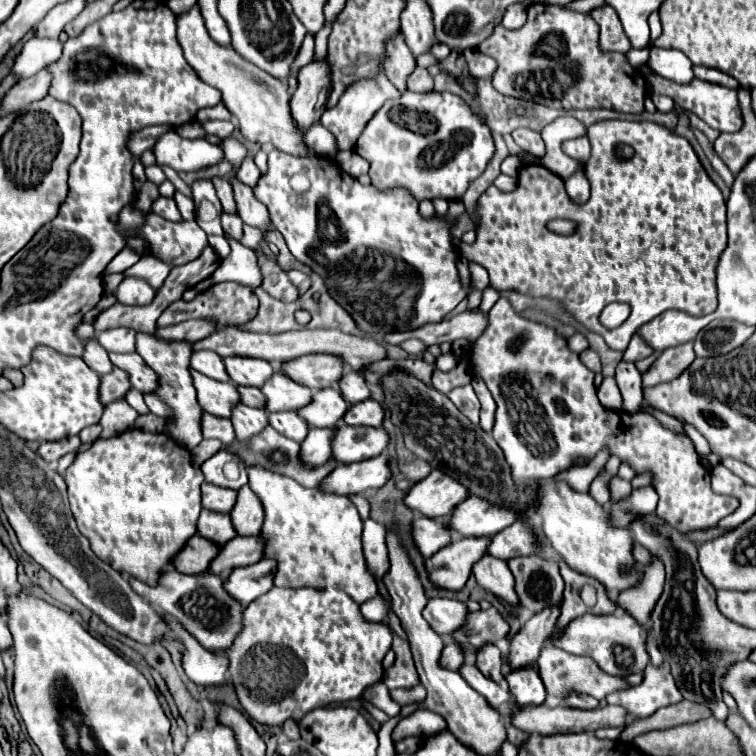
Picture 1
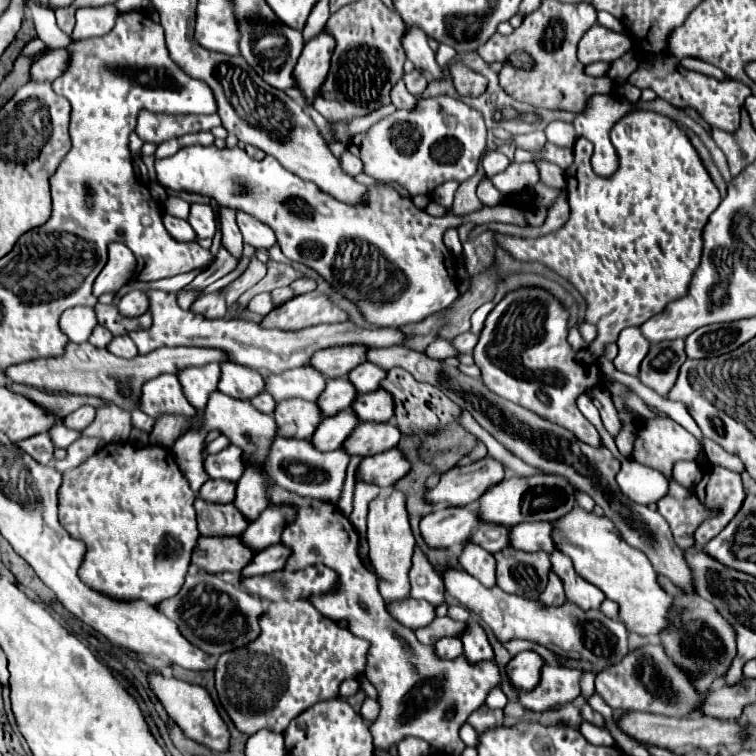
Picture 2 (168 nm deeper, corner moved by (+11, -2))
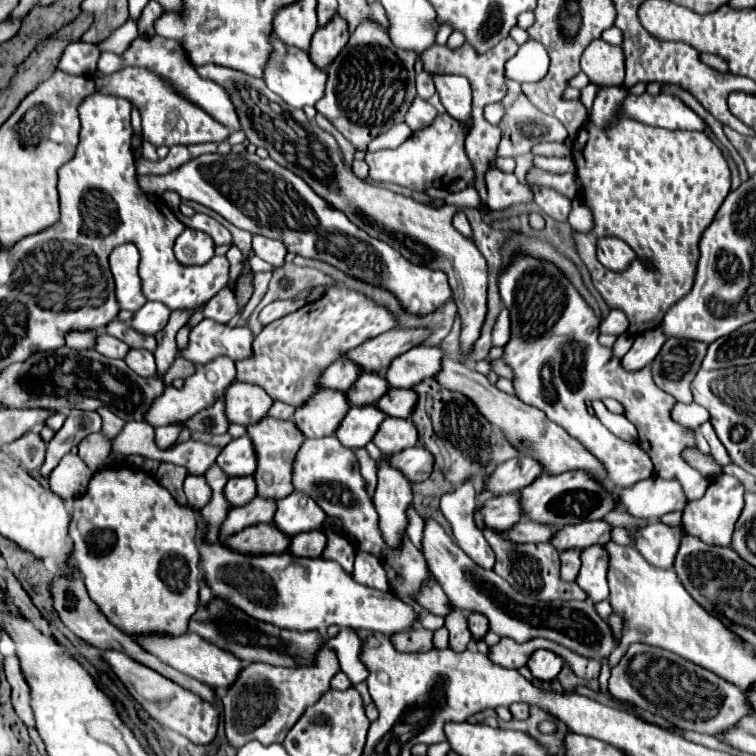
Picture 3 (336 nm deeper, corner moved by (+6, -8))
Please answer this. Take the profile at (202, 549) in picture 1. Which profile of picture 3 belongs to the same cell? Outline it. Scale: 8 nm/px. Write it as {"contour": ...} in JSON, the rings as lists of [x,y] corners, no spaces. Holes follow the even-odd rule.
{"contour":[[[254,524],[230,536],[226,544],[238,552],[264,554],[264,552],[286,552],[290,540],[292,538],[278,530],[274,524]]]}

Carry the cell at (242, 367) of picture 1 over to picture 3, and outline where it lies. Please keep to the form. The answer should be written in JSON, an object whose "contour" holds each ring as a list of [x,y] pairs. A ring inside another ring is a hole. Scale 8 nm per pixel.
{"contour":[[[234,382],[226,390],[226,416],[234,424],[252,426],[268,414],[272,402],[274,400],[256,384]]]}

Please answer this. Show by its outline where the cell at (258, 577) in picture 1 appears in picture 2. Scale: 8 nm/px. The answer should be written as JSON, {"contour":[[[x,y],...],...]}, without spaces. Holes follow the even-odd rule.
{"contour":[[[281,544],[269,546],[269,550],[261,550],[261,554],[255,554],[249,566],[241,570],[241,578],[253,578],[253,576],[265,576],[271,572],[277,572],[285,566],[285,550],[281,550]]]}

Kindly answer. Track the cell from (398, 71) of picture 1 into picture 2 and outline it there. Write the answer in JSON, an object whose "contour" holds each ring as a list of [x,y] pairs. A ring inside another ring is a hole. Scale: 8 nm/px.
{"contour":[[[403,80],[395,82],[395,86],[391,88],[391,104],[393,104],[395,108],[413,108],[415,102],[417,102],[417,98],[413,98],[413,96],[407,92]]]}

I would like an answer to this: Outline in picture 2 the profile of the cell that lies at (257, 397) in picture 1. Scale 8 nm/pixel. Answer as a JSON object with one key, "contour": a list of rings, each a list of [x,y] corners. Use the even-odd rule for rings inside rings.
{"contour":[[[265,392],[257,394],[257,398],[251,398],[249,402],[251,402],[259,412],[263,412],[263,414],[271,414],[271,412],[273,412],[273,408],[275,408],[273,398],[271,398],[269,394],[265,394]]]}

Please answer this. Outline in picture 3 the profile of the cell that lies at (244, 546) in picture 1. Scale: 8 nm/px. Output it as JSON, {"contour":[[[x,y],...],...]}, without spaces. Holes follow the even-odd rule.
{"contour":[[[292,492],[290,496],[278,500],[278,512],[274,516],[274,524],[282,528],[288,536],[296,536],[300,532],[310,532],[322,528],[326,514],[322,508],[304,492]]]}

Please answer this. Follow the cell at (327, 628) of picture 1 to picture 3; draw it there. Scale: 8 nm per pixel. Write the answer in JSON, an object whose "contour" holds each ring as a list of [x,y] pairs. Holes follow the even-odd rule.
{"contour":[[[322,648],[318,652],[318,662],[310,668],[274,668],[268,664],[250,664],[244,668],[242,676],[226,690],[224,704],[224,732],[226,740],[234,748],[258,740],[264,746],[272,742],[282,742],[290,726],[302,716],[302,712],[314,704],[326,690],[330,690],[330,678],[338,672],[338,660],[334,652]]]}

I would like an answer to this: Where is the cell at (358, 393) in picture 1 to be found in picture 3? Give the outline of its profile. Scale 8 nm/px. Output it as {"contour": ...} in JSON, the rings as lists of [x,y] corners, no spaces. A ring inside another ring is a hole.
{"contour":[[[418,346],[394,358],[386,378],[392,388],[414,388],[424,378],[432,378],[442,370],[446,352],[440,346]]]}

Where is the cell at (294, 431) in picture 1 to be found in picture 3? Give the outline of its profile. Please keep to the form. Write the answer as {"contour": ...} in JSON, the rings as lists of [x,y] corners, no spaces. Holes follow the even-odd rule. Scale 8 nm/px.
{"contour":[[[328,388],[328,390],[322,390],[318,396],[312,396],[304,404],[304,408],[296,410],[292,420],[298,422],[298,428],[306,438],[330,436],[338,430],[348,410],[350,410],[350,404],[348,404],[346,392]]]}

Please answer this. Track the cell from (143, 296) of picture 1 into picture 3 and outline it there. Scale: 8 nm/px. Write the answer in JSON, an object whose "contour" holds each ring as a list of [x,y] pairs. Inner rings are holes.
{"contour":[[[146,302],[142,310],[134,314],[132,328],[142,334],[158,334],[170,320],[170,308],[162,302]]]}

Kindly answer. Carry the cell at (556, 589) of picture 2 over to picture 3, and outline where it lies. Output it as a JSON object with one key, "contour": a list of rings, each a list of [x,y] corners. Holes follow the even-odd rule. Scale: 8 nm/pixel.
{"contour":[[[570,548],[570,550],[564,550],[560,556],[562,556],[562,578],[564,580],[576,580],[578,572],[580,572],[580,554],[582,550],[580,548]]]}

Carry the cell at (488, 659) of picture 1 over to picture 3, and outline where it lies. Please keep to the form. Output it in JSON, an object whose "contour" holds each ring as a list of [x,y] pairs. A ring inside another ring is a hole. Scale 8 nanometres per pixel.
{"contour":[[[472,612],[468,616],[468,624],[470,624],[470,632],[474,638],[484,638],[484,634],[488,632],[488,620],[480,612]]]}

